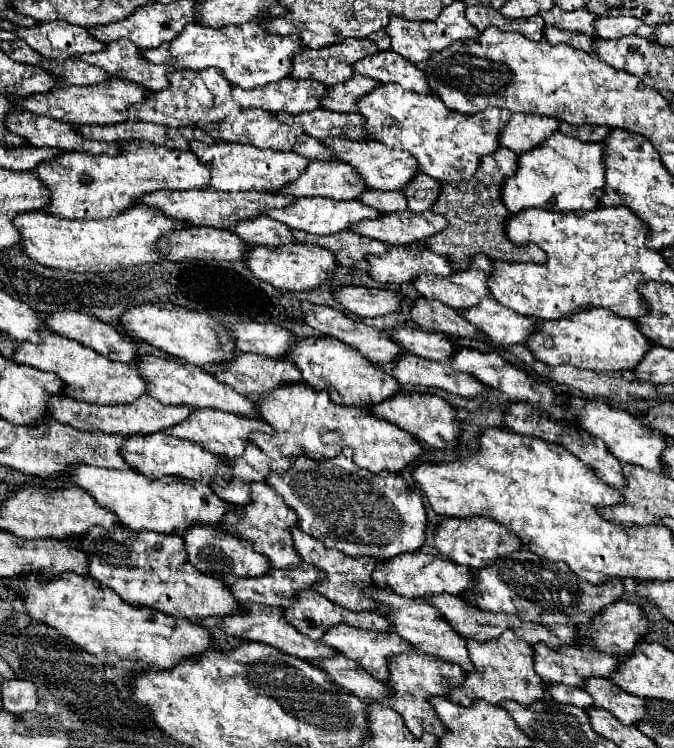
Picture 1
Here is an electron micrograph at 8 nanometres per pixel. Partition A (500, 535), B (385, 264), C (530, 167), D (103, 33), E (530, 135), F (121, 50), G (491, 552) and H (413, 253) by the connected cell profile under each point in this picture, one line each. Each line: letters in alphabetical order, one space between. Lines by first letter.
A G
B H
C
D
E
F

